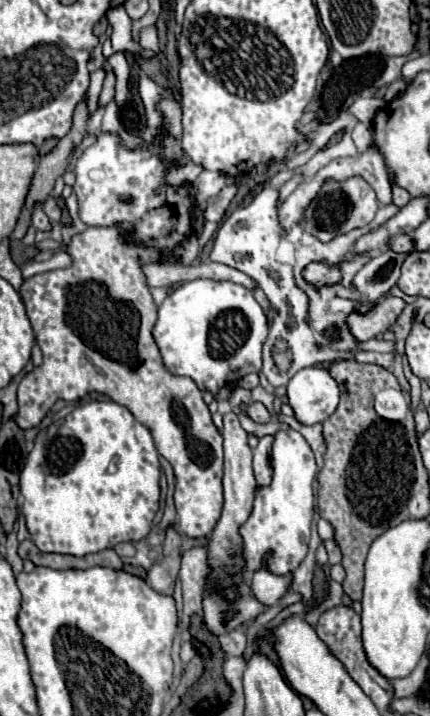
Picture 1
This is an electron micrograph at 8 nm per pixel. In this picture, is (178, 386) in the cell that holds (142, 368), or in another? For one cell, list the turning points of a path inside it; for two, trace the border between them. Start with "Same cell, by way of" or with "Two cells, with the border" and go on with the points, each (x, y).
Same cell, by way of (153, 379)

